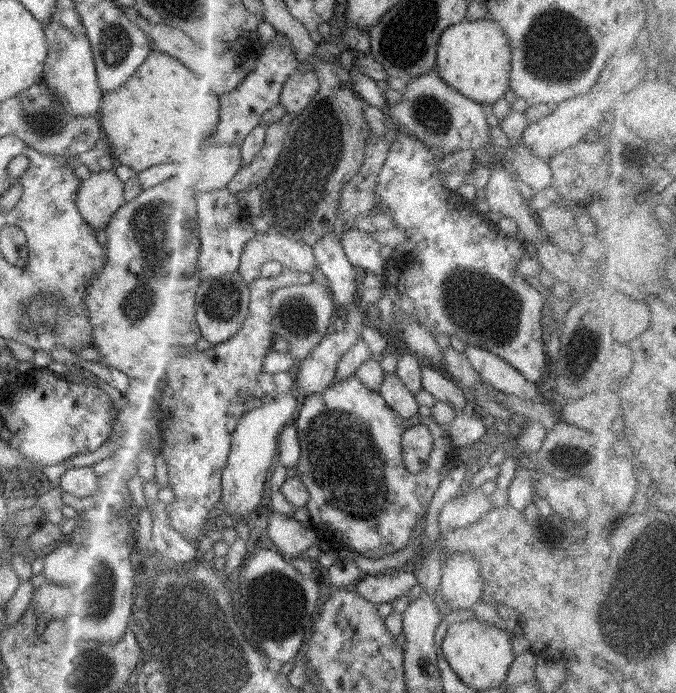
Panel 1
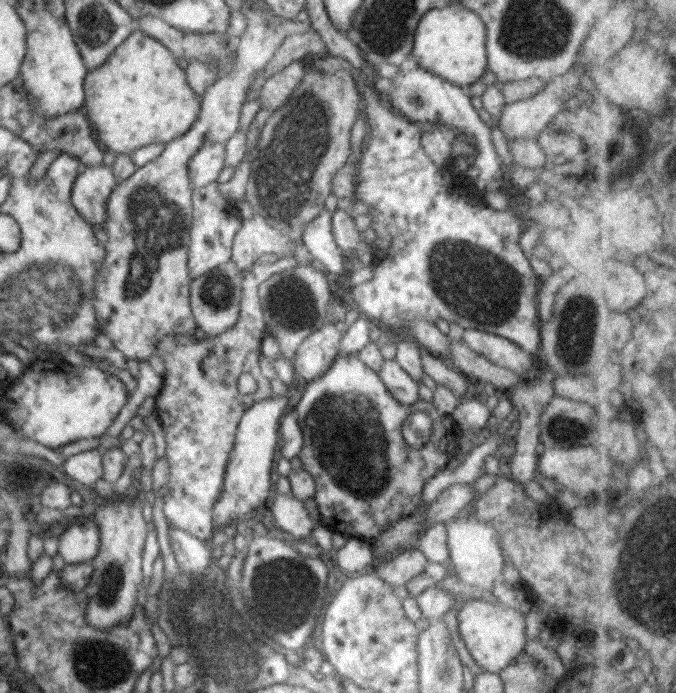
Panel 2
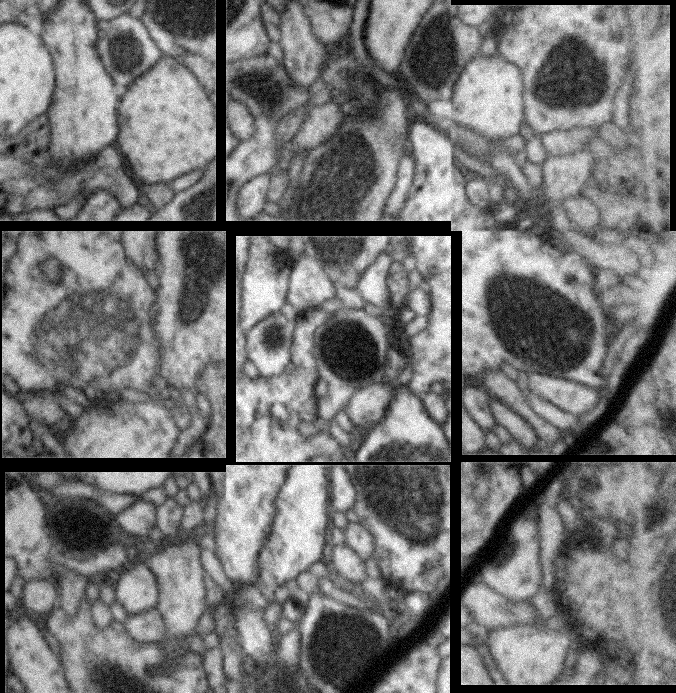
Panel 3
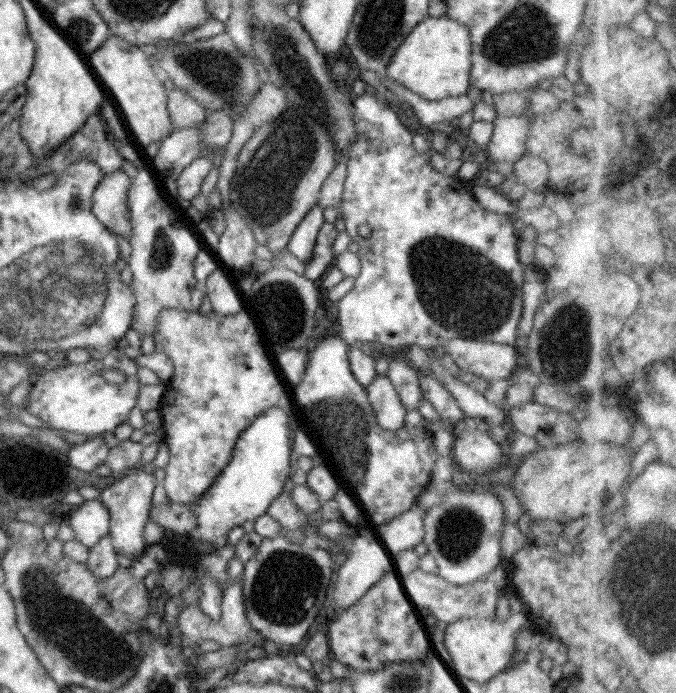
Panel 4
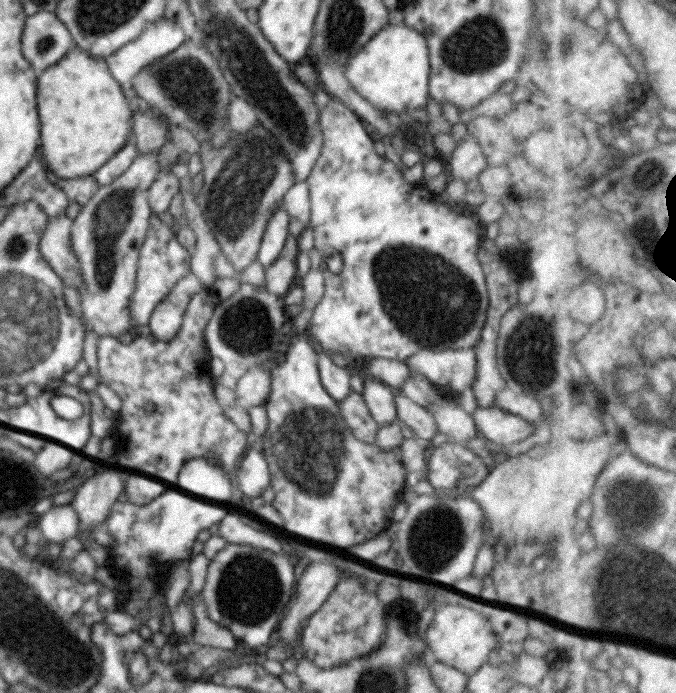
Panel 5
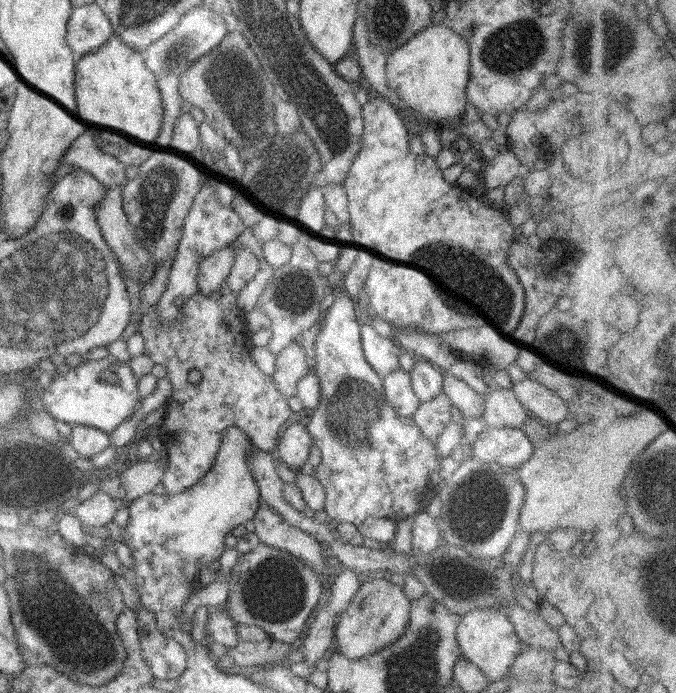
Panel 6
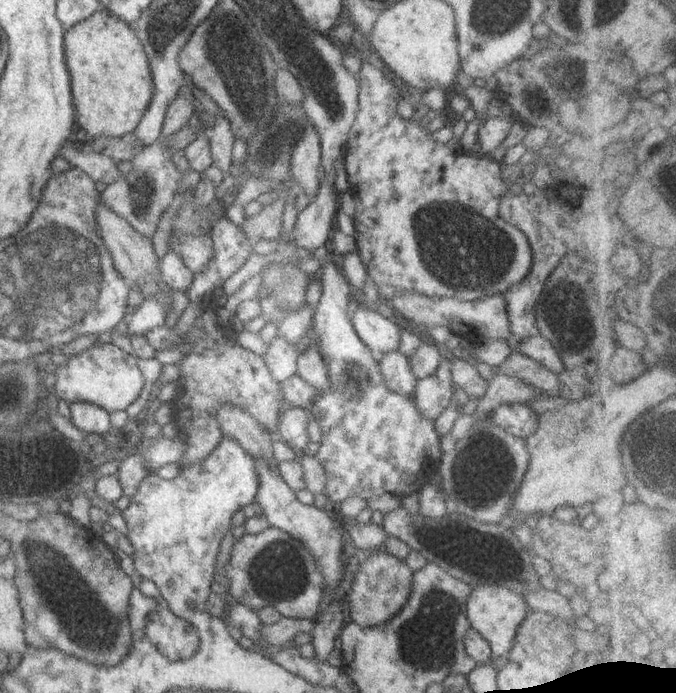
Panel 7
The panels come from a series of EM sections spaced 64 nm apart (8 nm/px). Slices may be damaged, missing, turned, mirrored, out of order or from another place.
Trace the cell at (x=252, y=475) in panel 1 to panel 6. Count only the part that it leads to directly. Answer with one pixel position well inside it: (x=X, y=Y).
(x=173, y=537)

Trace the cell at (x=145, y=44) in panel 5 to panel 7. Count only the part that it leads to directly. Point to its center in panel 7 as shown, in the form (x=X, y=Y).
(x=167, y=25)

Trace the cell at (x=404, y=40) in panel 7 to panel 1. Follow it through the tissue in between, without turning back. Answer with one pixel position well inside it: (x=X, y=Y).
(x=473, y=57)

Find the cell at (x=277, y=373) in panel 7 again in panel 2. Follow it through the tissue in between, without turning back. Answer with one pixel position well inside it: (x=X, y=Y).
(x=316, y=355)

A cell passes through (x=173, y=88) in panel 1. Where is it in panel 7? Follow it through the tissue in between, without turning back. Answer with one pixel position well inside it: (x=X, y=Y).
(x=111, y=78)

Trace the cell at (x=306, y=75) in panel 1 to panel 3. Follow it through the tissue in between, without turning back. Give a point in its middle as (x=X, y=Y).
(x=324, y=121)

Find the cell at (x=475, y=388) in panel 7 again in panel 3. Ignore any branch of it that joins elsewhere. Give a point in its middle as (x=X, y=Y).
(x=526, y=436)

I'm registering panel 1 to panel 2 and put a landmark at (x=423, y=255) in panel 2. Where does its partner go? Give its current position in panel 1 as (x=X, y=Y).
(x=430, y=275)

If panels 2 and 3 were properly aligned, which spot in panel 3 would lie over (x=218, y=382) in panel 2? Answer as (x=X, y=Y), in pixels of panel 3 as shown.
(x=275, y=429)

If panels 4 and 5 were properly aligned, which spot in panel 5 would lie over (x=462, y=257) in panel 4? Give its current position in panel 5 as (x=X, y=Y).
(x=427, y=265)

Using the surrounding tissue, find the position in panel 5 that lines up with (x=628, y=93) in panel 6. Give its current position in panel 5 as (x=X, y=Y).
(x=586, y=92)

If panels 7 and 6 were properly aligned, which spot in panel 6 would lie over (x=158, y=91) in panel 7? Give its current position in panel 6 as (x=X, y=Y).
(x=161, y=125)

